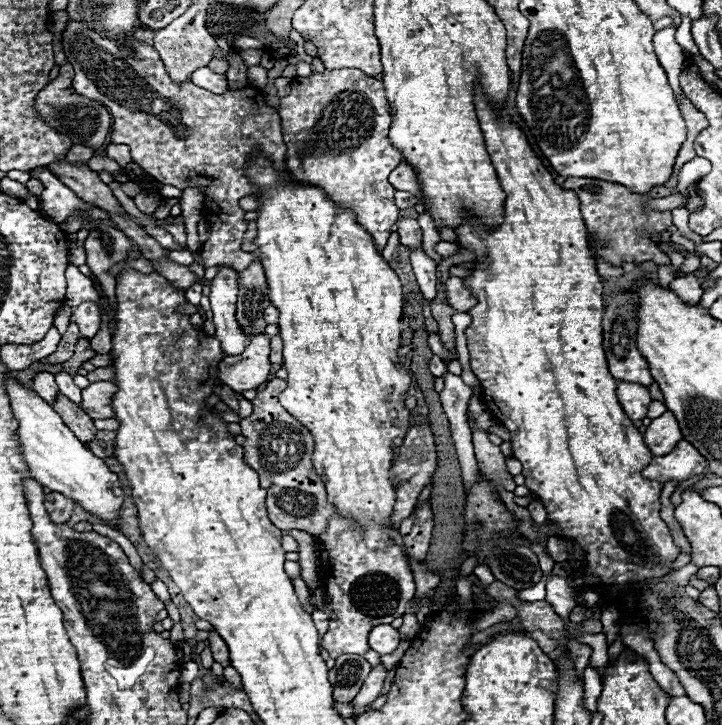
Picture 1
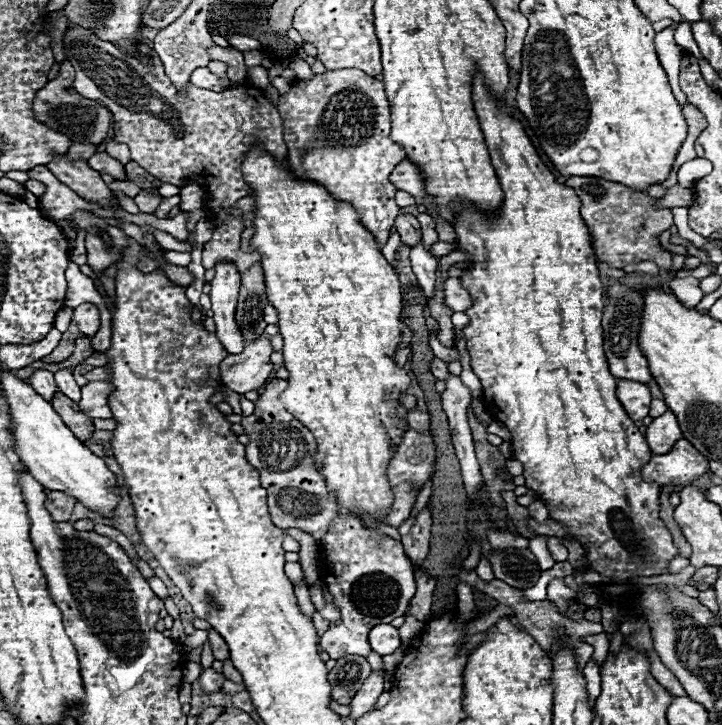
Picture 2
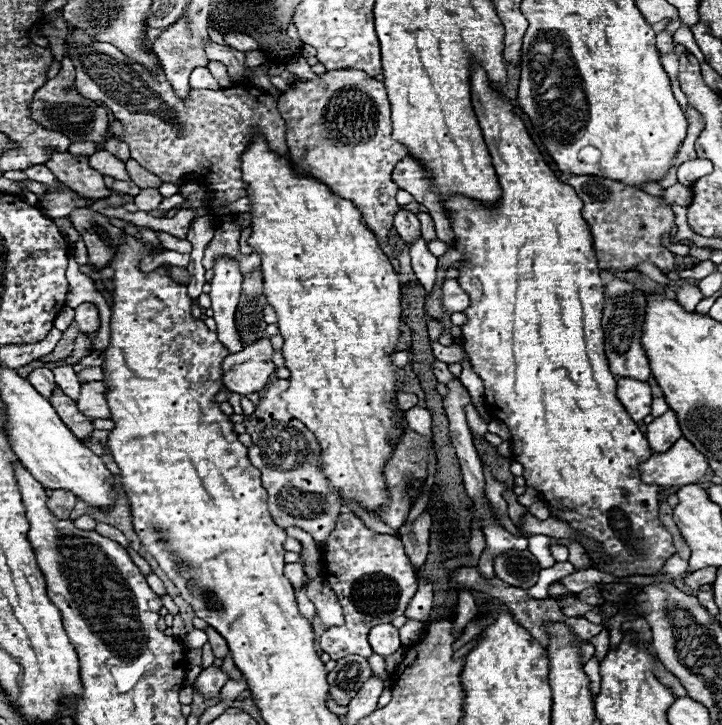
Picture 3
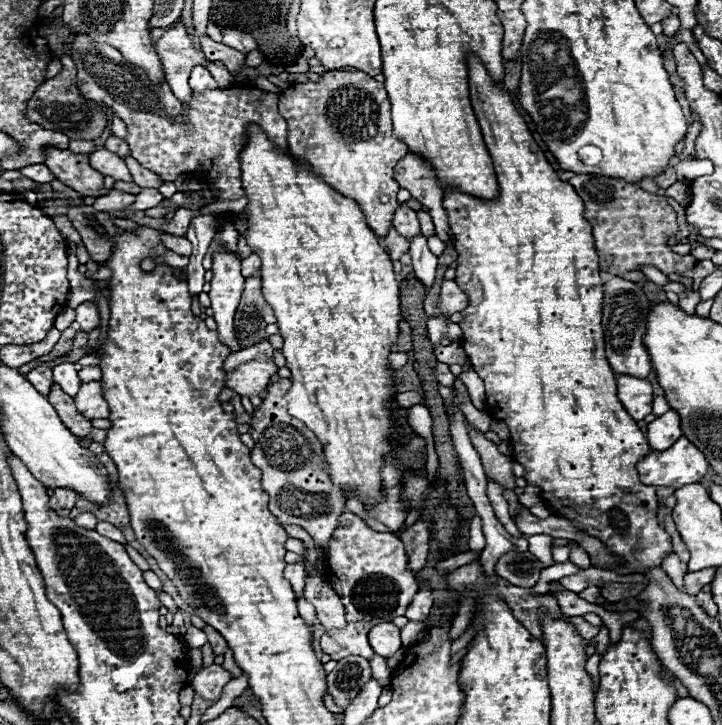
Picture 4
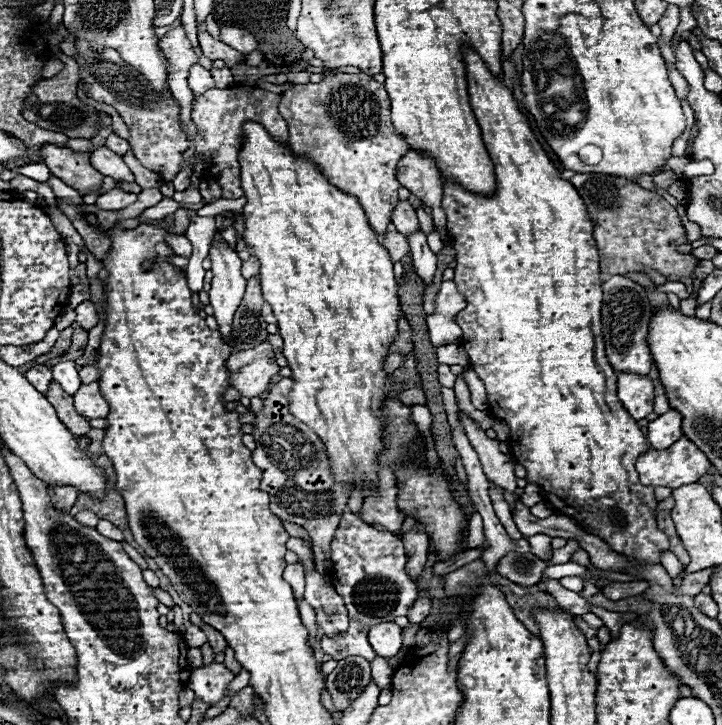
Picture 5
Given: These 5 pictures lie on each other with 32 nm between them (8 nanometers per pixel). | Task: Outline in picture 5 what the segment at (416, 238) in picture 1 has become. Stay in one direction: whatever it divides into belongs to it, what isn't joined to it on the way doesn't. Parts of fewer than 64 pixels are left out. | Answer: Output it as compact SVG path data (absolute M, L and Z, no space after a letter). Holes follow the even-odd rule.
M402 200L396 204L396 210L392 212L392 224L396 226L396 230L404 236L412 236L414 230L418 232L418 218L416 218L416 210L408 204L408 200Z

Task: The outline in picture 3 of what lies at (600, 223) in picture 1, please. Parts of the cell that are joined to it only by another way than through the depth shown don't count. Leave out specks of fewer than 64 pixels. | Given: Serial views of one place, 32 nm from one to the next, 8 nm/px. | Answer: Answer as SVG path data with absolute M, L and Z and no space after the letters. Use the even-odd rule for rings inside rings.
M572 176L566 180L566 184L572 186L584 202L582 216L592 230L594 250L600 266L612 272L626 272L628 266L636 266L640 262L654 262L666 274L690 268L690 256L684 258L682 266L674 268L676 254L666 250L660 242L664 232L672 232L676 228L674 212L670 206L662 204L662 198L654 198L636 186L626 186L622 182L606 180L600 176Z

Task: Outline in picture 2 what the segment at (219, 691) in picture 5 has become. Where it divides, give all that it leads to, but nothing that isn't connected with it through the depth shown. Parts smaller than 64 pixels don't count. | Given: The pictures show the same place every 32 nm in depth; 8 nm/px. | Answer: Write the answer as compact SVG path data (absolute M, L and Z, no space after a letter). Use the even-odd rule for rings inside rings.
M206 668L206 670L200 674L200 684L202 684L202 688L204 688L206 694L218 692L218 690L222 688L224 680L226 680L224 674L216 674L212 668Z

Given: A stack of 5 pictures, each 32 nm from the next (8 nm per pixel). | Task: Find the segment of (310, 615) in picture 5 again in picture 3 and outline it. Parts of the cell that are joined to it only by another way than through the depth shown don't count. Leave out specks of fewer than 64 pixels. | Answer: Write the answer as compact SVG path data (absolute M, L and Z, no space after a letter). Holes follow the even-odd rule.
M300 588L300 592L296 592L296 600L298 600L298 608L300 608L302 616L306 616L308 620L312 620L314 614L316 614L316 608L314 608L314 604L308 600L308 596L306 596L306 588Z

